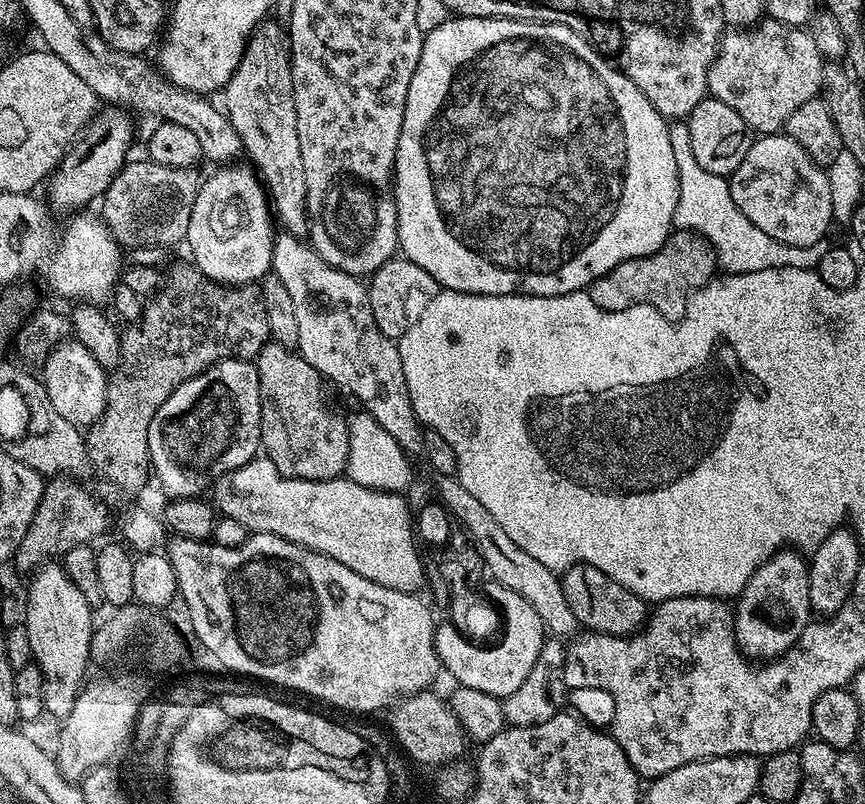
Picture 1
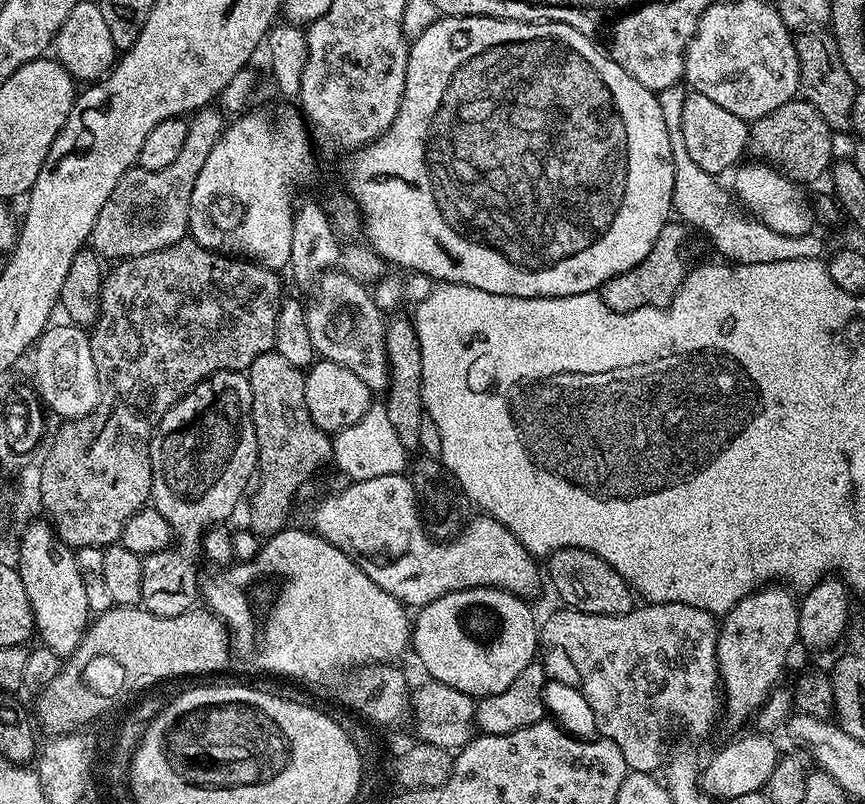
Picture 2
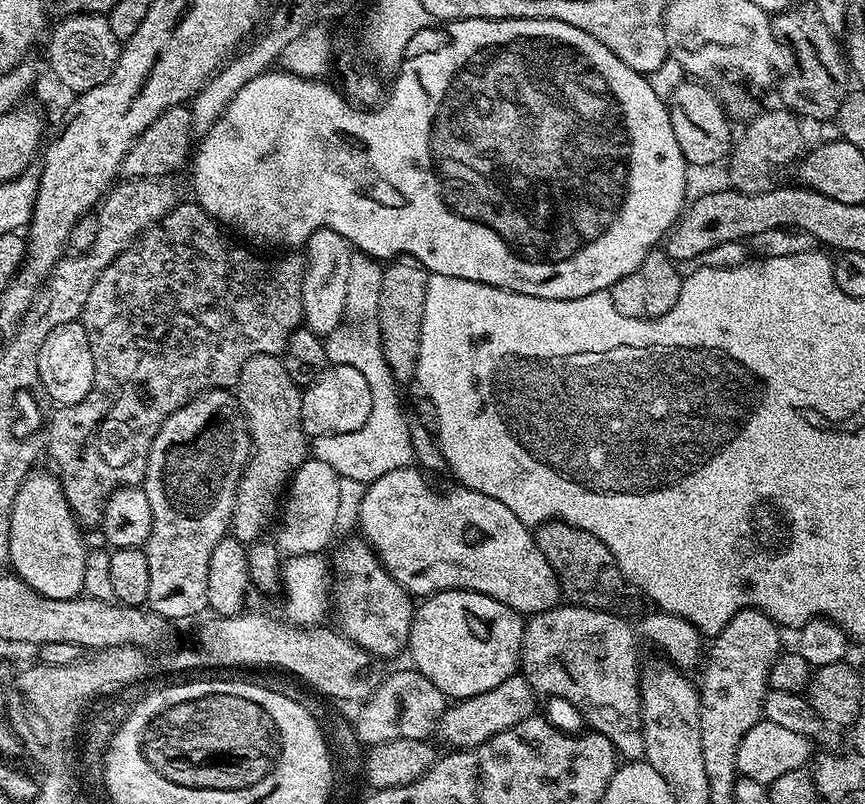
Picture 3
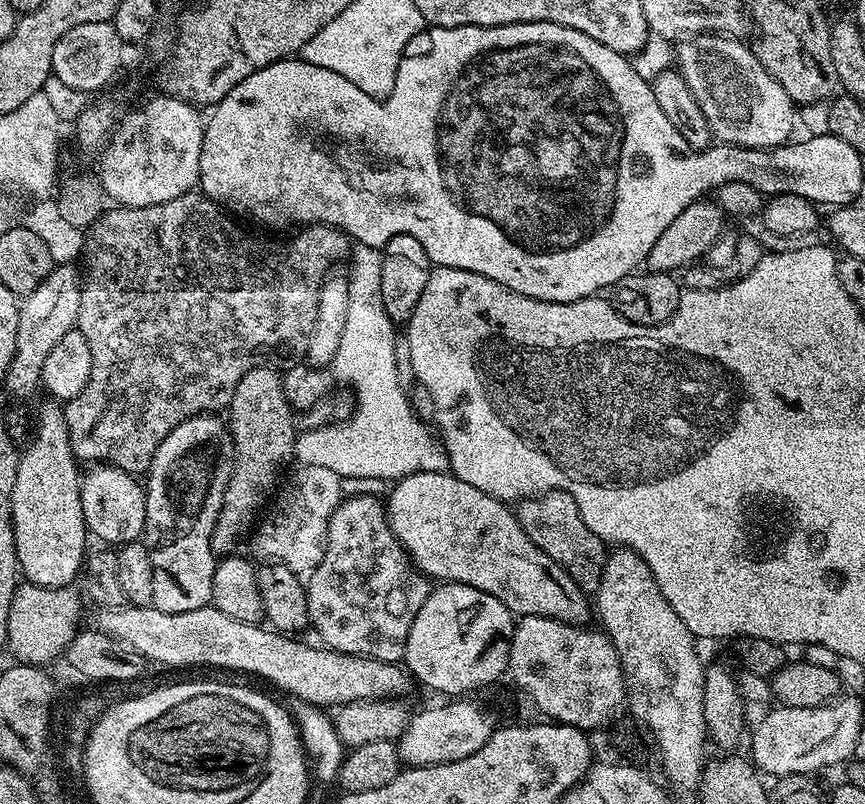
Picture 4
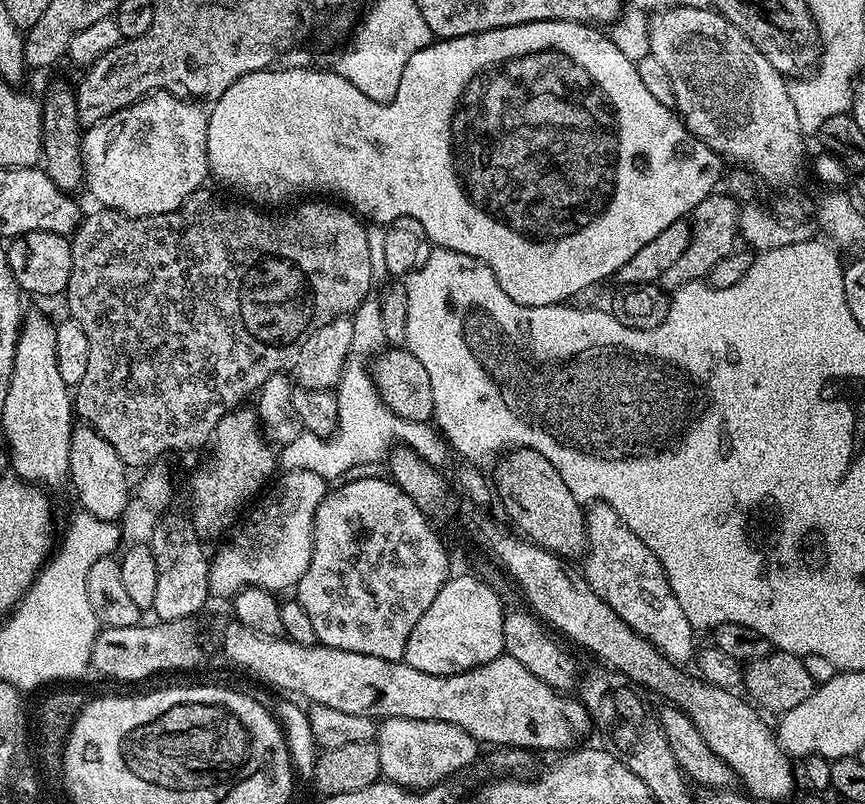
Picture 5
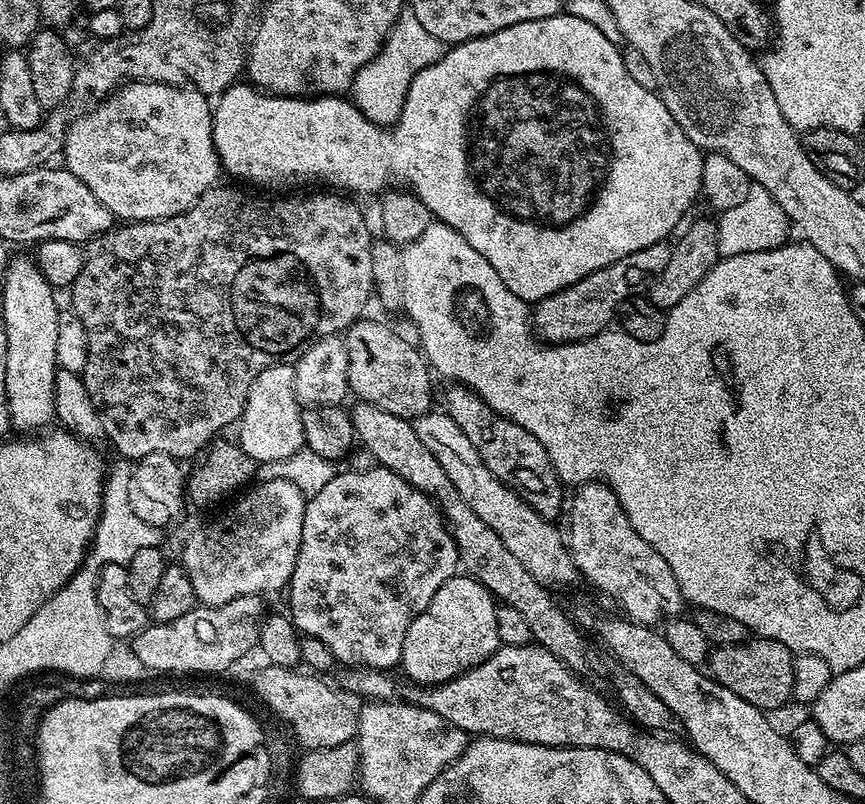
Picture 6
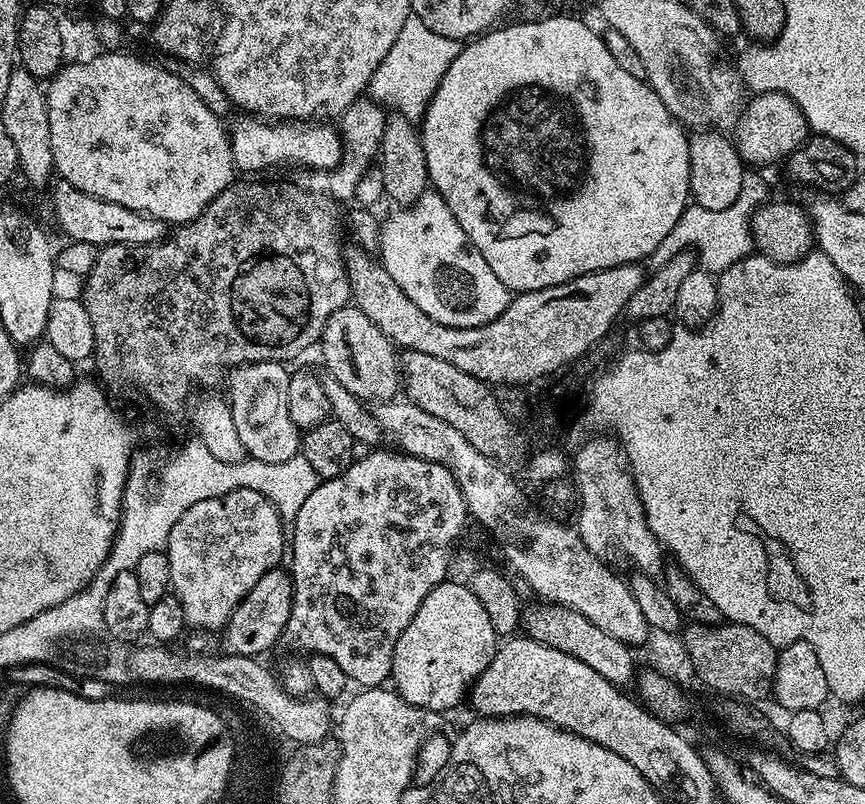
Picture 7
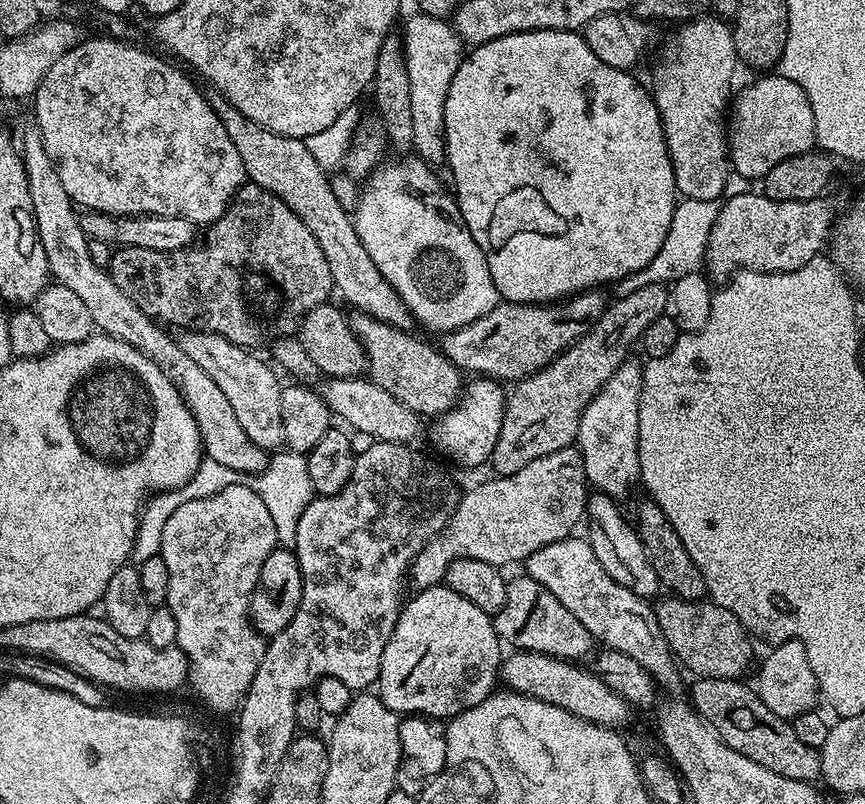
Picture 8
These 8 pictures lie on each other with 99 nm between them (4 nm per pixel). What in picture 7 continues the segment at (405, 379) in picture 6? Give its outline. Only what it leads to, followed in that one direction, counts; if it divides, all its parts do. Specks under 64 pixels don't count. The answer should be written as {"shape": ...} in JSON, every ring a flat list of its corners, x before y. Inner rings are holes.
{"shape":[[355,306,334,310,320,335,318,349,328,363,327,375,332,376,350,394,365,402,383,402,393,399,402,388,402,360,391,340]]}

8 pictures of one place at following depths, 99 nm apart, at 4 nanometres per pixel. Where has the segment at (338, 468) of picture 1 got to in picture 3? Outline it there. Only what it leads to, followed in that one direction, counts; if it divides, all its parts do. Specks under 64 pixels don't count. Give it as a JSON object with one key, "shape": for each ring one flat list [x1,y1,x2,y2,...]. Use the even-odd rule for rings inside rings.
{"shape":[[260,352,250,358,250,362,242,366,242,374,234,392,252,434,252,454,238,482,230,532,245,546,251,546,263,537,260,535,264,527,277,519,278,505,285,495,292,473,297,472,301,462,309,459,310,437,300,425,303,400,301,385,296,384,290,374,286,374,286,366,280,356]]}

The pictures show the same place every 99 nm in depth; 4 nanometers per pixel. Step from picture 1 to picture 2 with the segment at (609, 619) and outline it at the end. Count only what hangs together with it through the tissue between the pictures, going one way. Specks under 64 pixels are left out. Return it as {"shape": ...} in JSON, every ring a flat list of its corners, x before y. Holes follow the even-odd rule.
{"shape":[[563,548,553,552,546,560,546,576,552,579,552,588,565,600,563,603,578,612,621,616,634,607,634,593,622,574,602,558,581,548]]}

